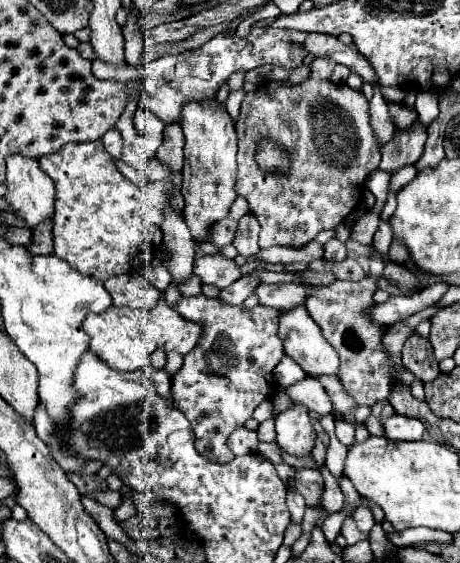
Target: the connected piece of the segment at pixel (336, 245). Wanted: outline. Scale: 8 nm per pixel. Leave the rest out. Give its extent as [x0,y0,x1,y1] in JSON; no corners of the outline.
[325,239,345,261]

